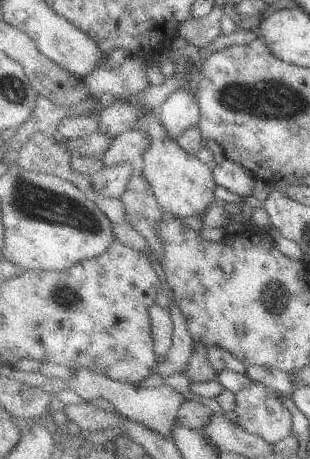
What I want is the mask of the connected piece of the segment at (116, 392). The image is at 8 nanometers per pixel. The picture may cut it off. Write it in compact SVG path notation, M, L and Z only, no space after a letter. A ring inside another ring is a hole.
M87 368L79 370L73 379L64 383L64 387L70 388L87 402L95 403L97 399L104 398L130 419L145 423L149 429L159 431L169 439L175 437L175 427L179 422L179 411L181 411L183 403L187 401L183 393L179 393L177 389L169 385L144 389L135 384L127 384L126 382L112 379Z

